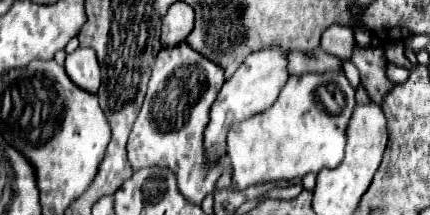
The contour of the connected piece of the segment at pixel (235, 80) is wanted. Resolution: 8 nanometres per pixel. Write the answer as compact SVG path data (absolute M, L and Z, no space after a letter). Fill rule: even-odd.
M281 46L263 48L259 52L251 52L241 68L223 84L213 108L211 108L211 122L205 130L205 158L207 162L215 162L223 158L225 154L225 136L229 128L237 122L243 122L245 118L251 118L253 114L267 110L275 98L279 96L279 90L283 88L283 82L287 82L287 50Z

